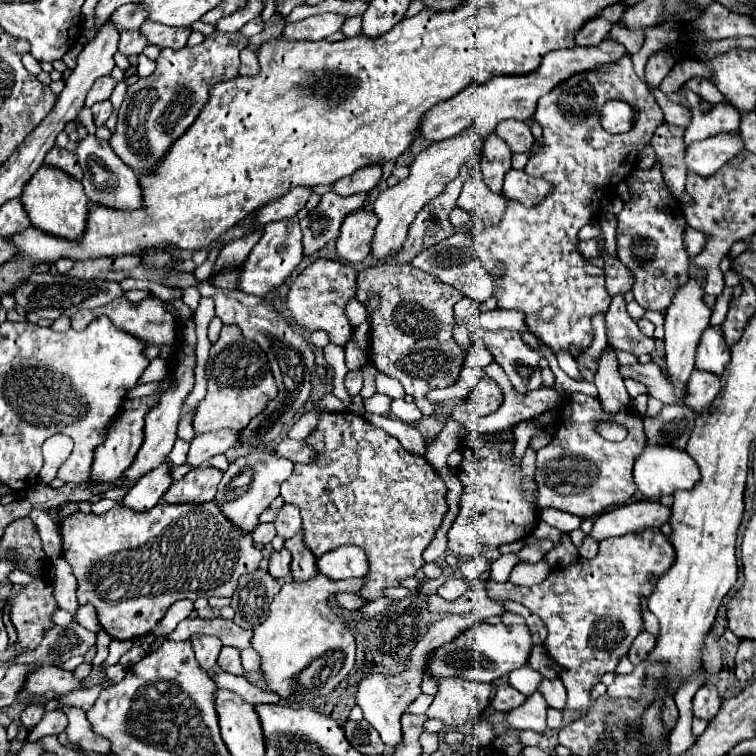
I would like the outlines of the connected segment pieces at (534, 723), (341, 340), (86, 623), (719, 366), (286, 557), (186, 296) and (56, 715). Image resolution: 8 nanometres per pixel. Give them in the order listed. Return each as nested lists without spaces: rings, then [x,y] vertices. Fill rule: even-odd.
[[[532,693],[520,707],[508,713],[508,723],[512,729],[524,731],[532,729],[542,733],[546,729],[546,713],[548,713],[548,703],[542,697],[542,693]]]
[[[316,259],[308,269],[304,269],[292,283],[286,305],[294,315],[294,321],[310,331],[322,329],[330,335],[330,341],[336,345],[346,345],[350,339],[352,327],[346,319],[344,307],[356,293],[356,271],[350,265],[330,259]]]
[[[90,603],[80,605],[80,609],[78,609],[78,613],[76,613],[76,619],[78,619],[78,623],[80,623],[82,627],[86,627],[88,631],[94,631],[94,633],[102,631],[102,625],[100,625],[98,619],[96,619],[96,609],[94,609]]]
[[[708,327],[702,333],[702,339],[696,351],[696,367],[702,371],[722,375],[728,361],[730,361],[730,347],[724,341],[722,327]]]
[[[280,549],[280,551],[274,551],[270,561],[268,561],[268,567],[270,567],[270,573],[274,579],[284,579],[288,577],[290,573],[290,561],[292,561],[292,555],[288,549]]]
[[[188,287],[188,289],[184,289],[184,291],[182,291],[182,301],[190,307],[190,311],[192,311],[192,313],[196,311],[200,297],[202,297],[202,295],[200,295],[200,291],[198,291],[196,287]]]
[[[48,711],[42,721],[32,729],[30,741],[38,741],[46,735],[60,735],[68,725],[68,717],[62,711]]]

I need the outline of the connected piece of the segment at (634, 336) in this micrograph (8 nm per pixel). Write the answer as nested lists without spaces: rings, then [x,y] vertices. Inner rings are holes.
[[[614,295],[612,305],[606,313],[608,343],[614,349],[634,353],[636,357],[642,355],[642,353],[652,353],[654,347],[656,347],[656,339],[646,337],[640,329],[630,329],[630,327],[634,327],[634,321],[626,311],[624,295]]]

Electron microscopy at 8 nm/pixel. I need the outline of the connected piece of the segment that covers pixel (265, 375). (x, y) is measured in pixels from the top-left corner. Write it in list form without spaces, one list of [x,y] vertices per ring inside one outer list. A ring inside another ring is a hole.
[[[236,325],[222,327],[218,343],[214,343],[210,349],[206,373],[208,393],[196,409],[196,433],[208,433],[216,429],[242,431],[256,415],[260,415],[266,409],[268,401],[272,401],[278,395],[278,385],[272,377],[266,353],[260,349],[258,343],[246,339]]]

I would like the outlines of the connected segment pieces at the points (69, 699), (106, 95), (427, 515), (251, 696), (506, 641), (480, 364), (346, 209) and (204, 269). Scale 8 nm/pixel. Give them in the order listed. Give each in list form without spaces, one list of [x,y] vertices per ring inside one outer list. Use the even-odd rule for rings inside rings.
[[[104,679],[102,683],[88,689],[74,690],[64,697],[59,697],[58,700],[62,705],[76,706],[88,711],[98,698],[100,692],[112,685],[111,681]]]
[[[110,75],[100,77],[100,79],[94,83],[94,87],[90,89],[88,97],[86,97],[86,107],[92,107],[92,105],[98,103],[98,101],[106,101],[106,99],[110,99],[114,87],[116,87],[116,79],[112,79]]]
[[[350,411],[322,413],[318,427],[308,437],[308,441],[314,445],[318,459],[308,465],[296,463],[292,475],[282,483],[280,495],[286,503],[300,507],[304,541],[310,551],[314,551],[314,555],[324,555],[330,549],[338,549],[340,545],[358,545],[368,551],[370,571],[360,595],[374,601],[382,597],[382,589],[396,587],[400,579],[414,577],[424,565],[422,551],[434,539],[434,533],[448,511],[446,485],[426,463],[426,459],[410,455],[398,439]]]
[[[218,671],[214,675],[214,683],[216,687],[222,687],[222,689],[230,689],[234,691],[236,695],[240,695],[244,701],[248,703],[280,703],[282,697],[270,693],[270,691],[262,691],[258,689],[256,685],[252,685],[248,679],[244,677],[236,677],[236,675],[228,675],[224,671]]]
[[[476,623],[470,629],[462,631],[452,643],[444,645],[436,653],[432,653],[428,673],[442,679],[442,677],[464,677],[474,681],[492,683],[494,679],[522,667],[528,663],[532,653],[532,635],[526,625],[490,625],[490,623]]]
[[[470,347],[468,350],[468,355],[466,355],[466,361],[464,361],[463,368],[474,369],[477,374],[484,371],[484,368],[494,361],[493,355],[486,348],[474,349]],[[483,369],[483,371],[481,371]]]
[[[328,191],[326,195],[322,195],[320,205],[310,213],[310,217],[300,219],[300,227],[304,233],[304,255],[314,255],[332,239],[336,239],[340,235],[340,225],[344,217],[358,211],[364,205],[364,199],[366,193],[338,197],[336,193]]]
[[[214,247],[214,249],[210,251],[208,259],[206,259],[200,267],[196,267],[196,271],[194,271],[196,281],[206,281],[206,279],[212,275],[212,271],[214,271],[214,263],[216,263],[216,259],[218,259],[220,251],[222,251],[222,247]]]

